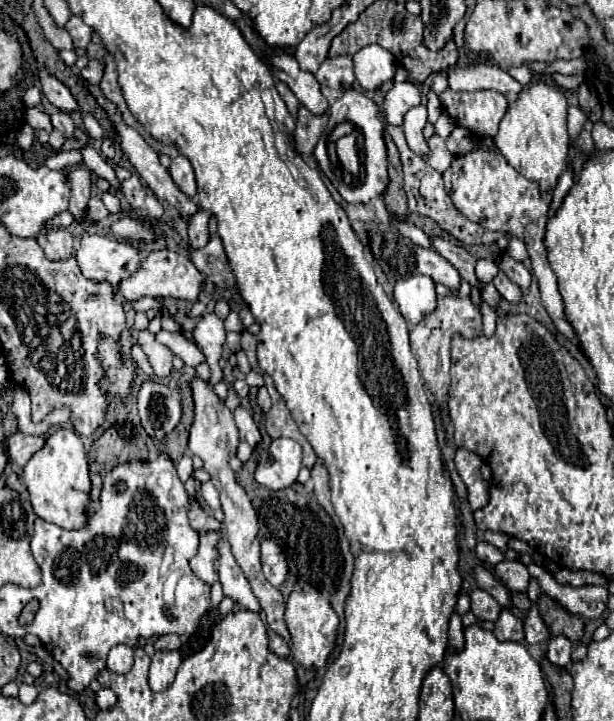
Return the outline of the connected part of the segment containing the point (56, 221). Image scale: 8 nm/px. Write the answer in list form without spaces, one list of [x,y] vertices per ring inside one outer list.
[[[65,211],[65,213],[59,213],[57,217],[53,217],[49,223],[45,223],[43,231],[49,231],[49,229],[53,229],[53,227],[67,227],[67,225],[71,225],[71,223],[73,223],[73,215],[71,215],[69,211]]]

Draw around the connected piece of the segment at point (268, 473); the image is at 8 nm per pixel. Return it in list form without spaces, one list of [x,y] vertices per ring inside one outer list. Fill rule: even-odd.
[[[273,439],[267,459],[261,459],[255,471],[255,481],[267,489],[285,489],[297,481],[301,469],[301,445],[293,439]]]

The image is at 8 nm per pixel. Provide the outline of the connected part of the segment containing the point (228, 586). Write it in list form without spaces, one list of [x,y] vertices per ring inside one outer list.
[[[221,535],[219,543],[217,543],[217,551],[219,551],[219,581],[223,585],[223,593],[227,597],[231,597],[233,601],[237,601],[239,605],[243,605],[245,609],[259,611],[259,603],[257,603],[241,567],[237,565],[237,561],[231,553],[231,545],[225,535]]]

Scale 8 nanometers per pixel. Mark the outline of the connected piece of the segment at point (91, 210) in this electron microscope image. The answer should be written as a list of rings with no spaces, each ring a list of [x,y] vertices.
[[[91,197],[91,201],[89,201],[89,207],[87,207],[87,219],[101,221],[101,219],[105,219],[107,215],[109,215],[109,211],[107,211],[107,207],[103,205],[101,197]]]

